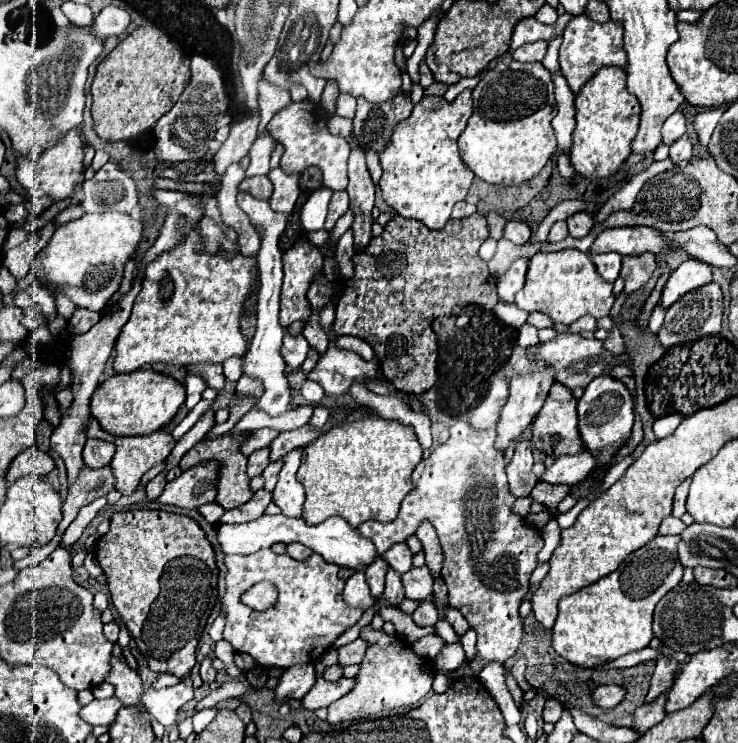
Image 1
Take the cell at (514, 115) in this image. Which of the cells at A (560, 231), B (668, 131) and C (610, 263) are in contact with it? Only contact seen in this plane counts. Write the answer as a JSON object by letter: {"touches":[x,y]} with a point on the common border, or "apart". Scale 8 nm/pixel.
{"A":"apart","B":"apart","C":"apart"}

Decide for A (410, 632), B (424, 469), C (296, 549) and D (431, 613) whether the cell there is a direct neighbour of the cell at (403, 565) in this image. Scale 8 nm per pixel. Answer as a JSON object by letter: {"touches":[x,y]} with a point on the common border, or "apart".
{"A":"apart","B":{"touches":[392,545]},"C":"apart","D":"apart"}

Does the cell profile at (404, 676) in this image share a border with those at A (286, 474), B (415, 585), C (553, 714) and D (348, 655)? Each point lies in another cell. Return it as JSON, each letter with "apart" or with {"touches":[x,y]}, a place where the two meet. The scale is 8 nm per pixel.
{"A":"apart","B":"apart","C":"apart","D":{"touches":[366,649]}}

